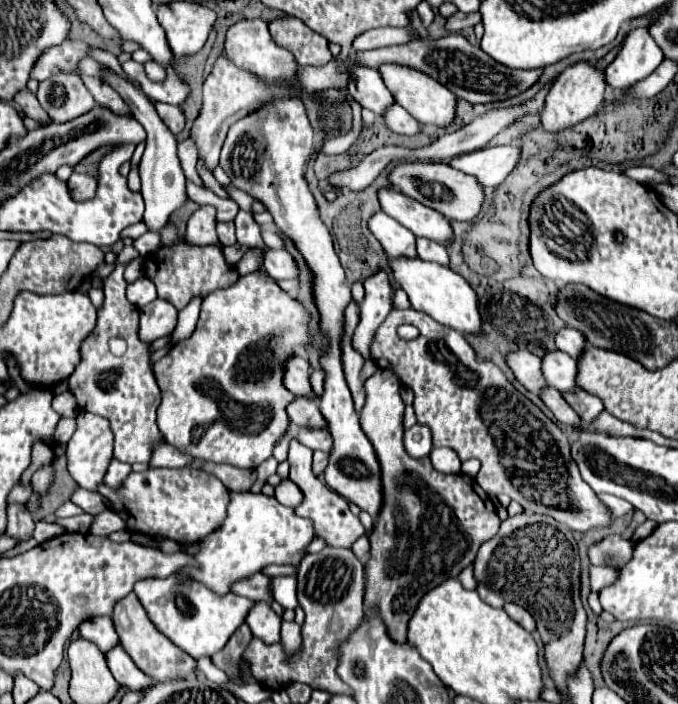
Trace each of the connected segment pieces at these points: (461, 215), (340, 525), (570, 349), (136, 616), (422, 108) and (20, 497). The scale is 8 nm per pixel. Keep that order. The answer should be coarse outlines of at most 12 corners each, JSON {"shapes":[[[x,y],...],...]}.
{"shapes":[[[401,162],[403,194],[467,222],[485,202],[481,182],[449,164]],[[289,442],[289,478],[317,536],[349,548],[363,532],[349,502],[311,472],[313,450]],[[575,328],[555,334],[559,350],[579,360],[585,352],[585,336]],[[133,592],[115,604],[123,650],[155,682],[195,676]],[[379,68],[395,100],[421,124],[447,128],[457,96],[427,74]],[[17,484],[7,496],[7,506],[35,498],[31,486]]]}

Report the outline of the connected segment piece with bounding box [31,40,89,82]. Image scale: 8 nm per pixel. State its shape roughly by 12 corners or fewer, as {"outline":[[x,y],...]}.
{"outline":[[65,40],[45,48],[31,68],[33,80],[77,72],[89,44]]}

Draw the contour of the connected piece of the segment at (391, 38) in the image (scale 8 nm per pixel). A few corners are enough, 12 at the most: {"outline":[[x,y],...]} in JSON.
{"outline":[[377,28],[359,34],[353,50],[409,42],[405,30]]}

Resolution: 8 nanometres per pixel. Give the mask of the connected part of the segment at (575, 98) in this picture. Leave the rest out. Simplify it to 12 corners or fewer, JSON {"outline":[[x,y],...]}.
{"outline":[[589,62],[567,68],[551,86],[539,126],[575,126],[599,108],[603,72]]}

